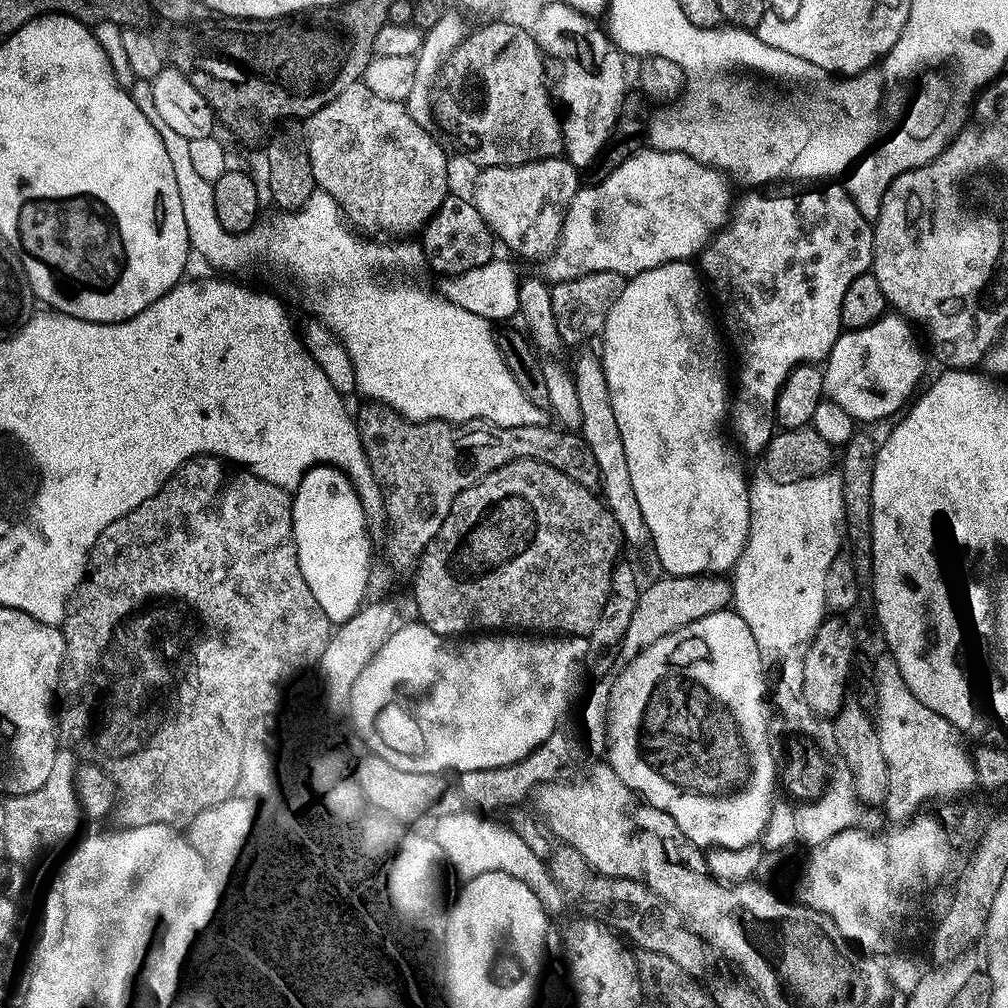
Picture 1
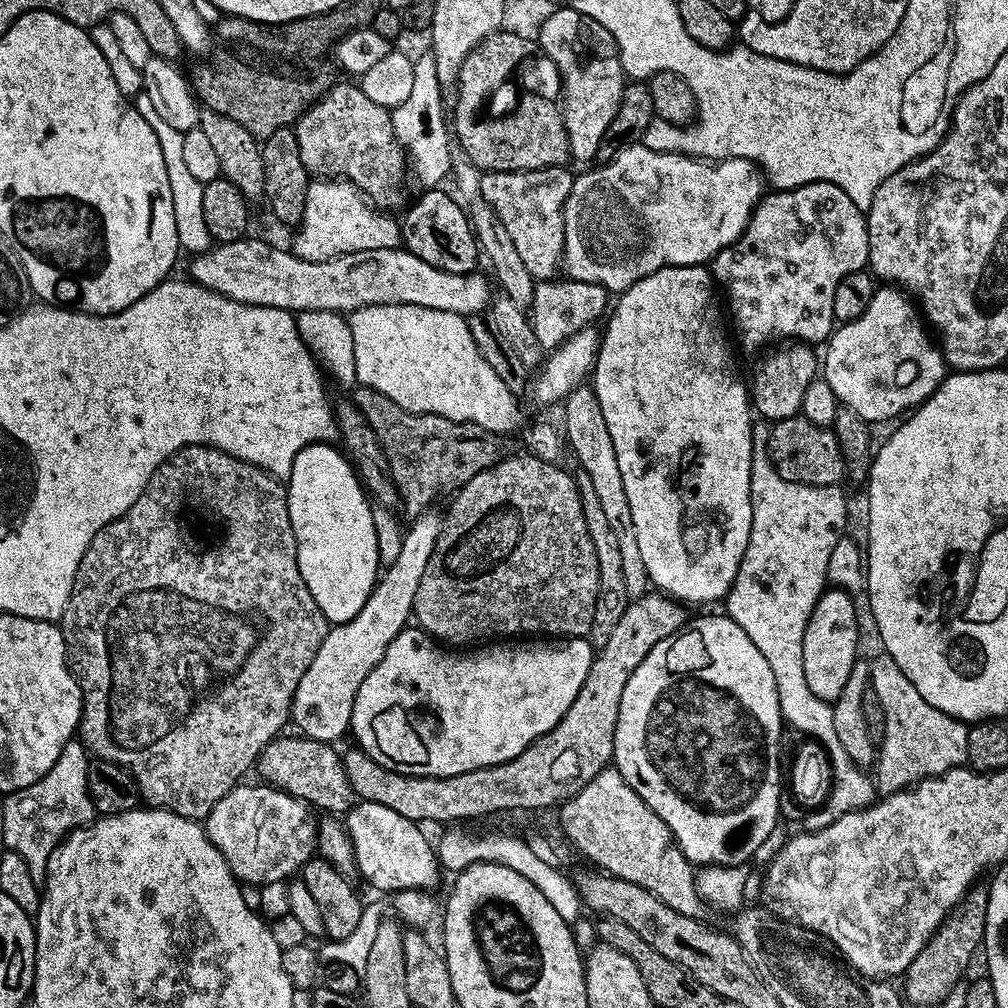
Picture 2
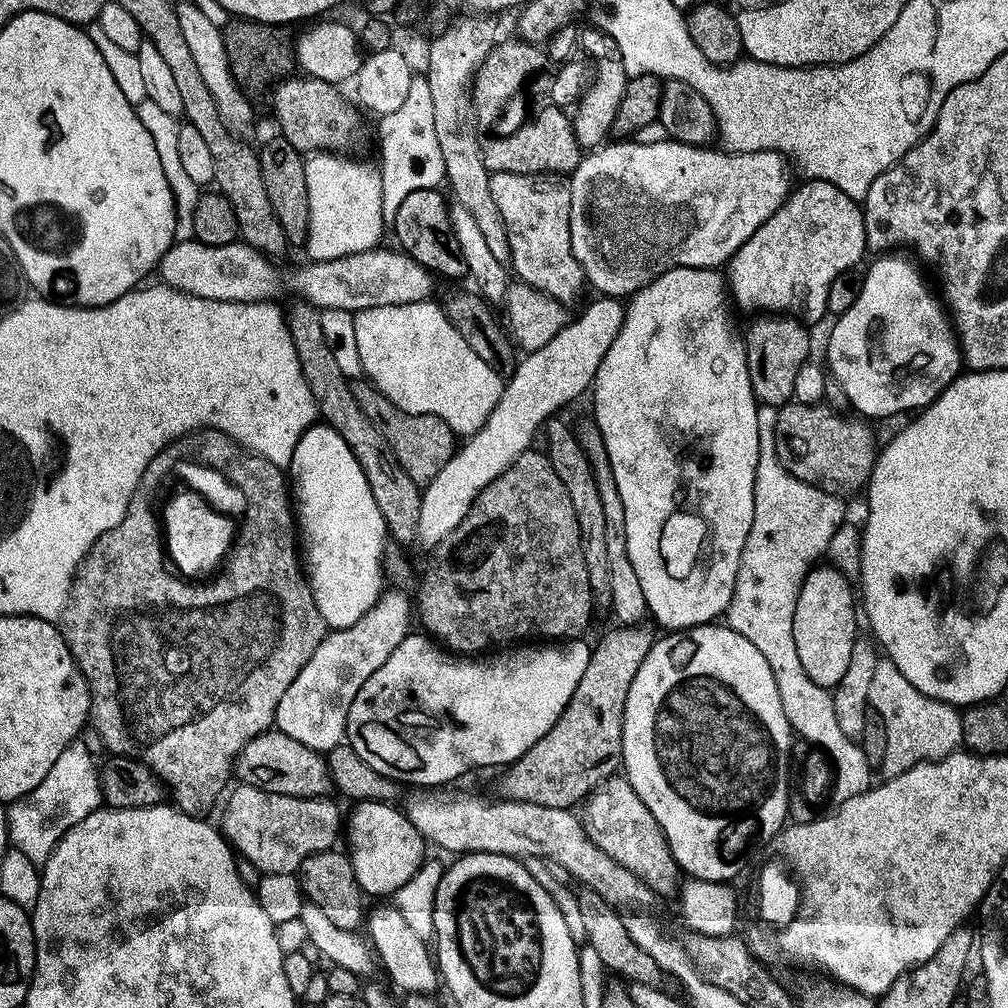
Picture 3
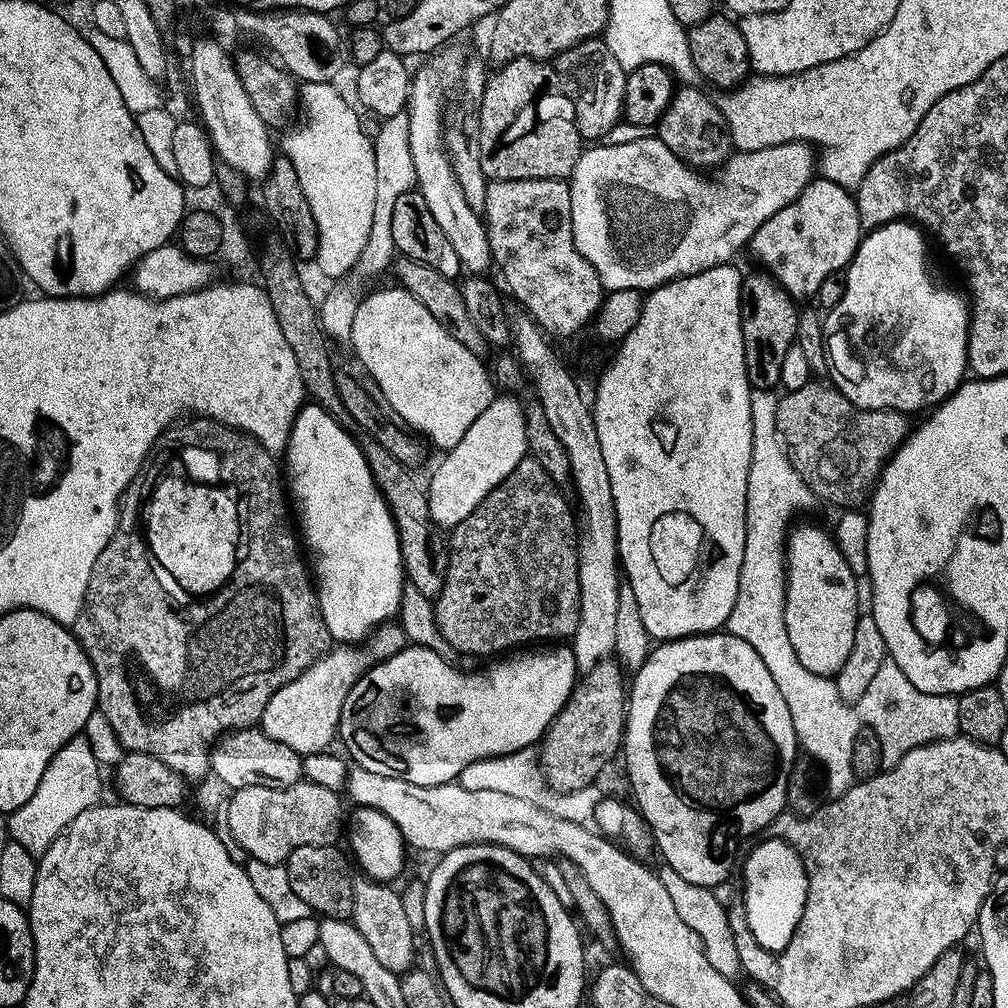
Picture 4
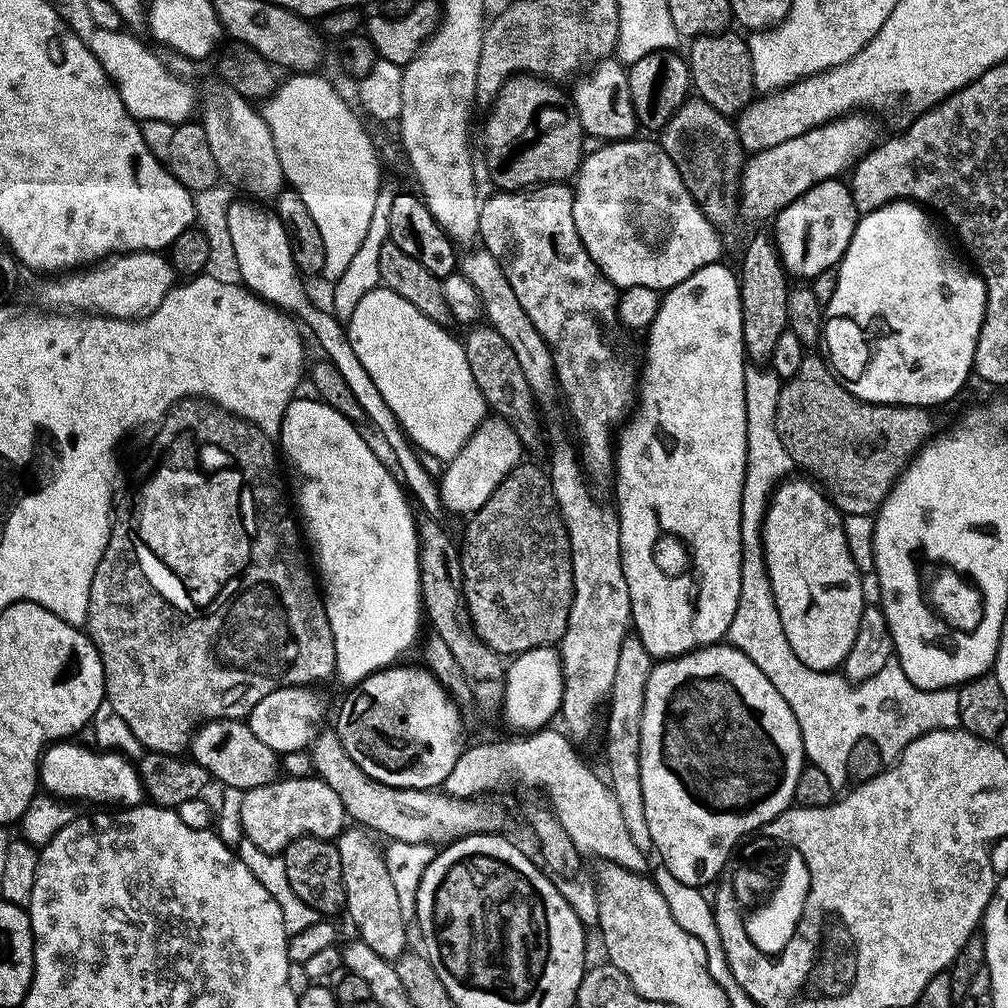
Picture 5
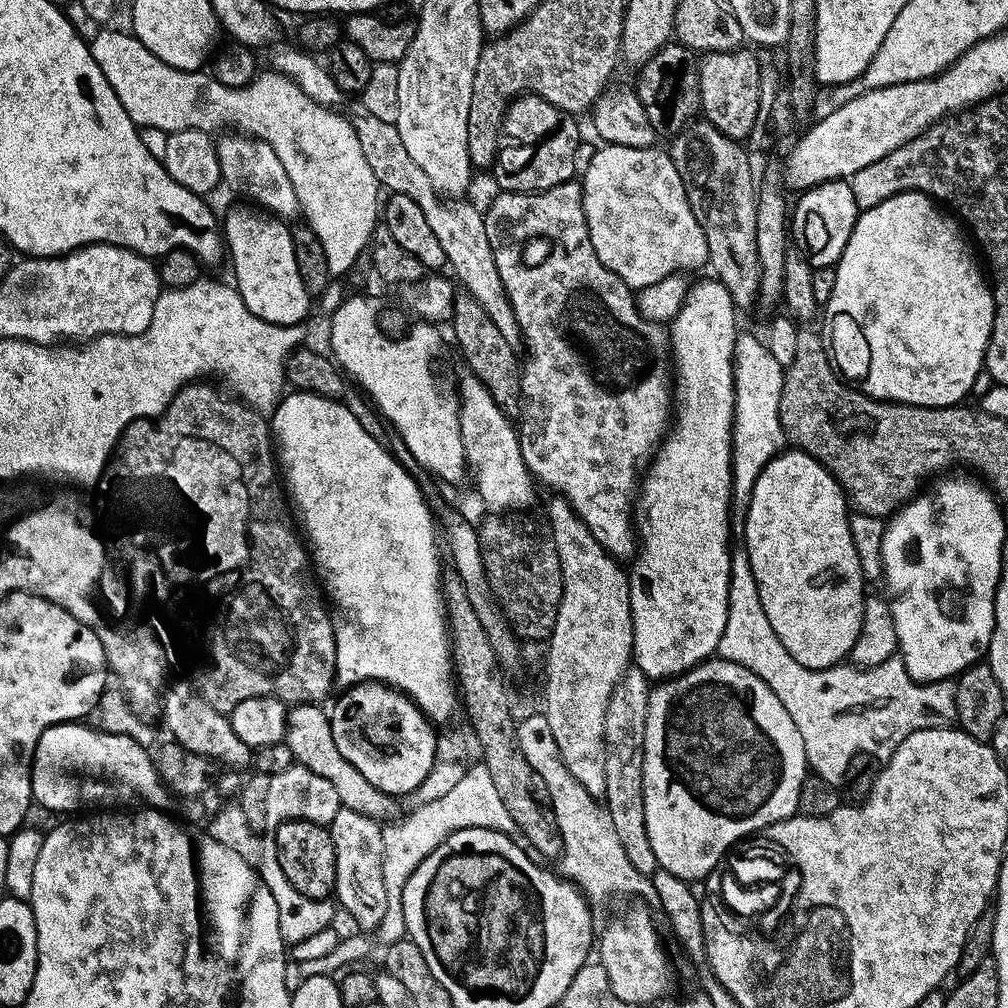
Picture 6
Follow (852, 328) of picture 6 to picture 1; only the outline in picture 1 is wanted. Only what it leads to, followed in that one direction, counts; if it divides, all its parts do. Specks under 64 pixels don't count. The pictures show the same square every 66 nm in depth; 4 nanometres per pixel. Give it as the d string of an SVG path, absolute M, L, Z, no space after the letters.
M883 314L864 328L841 331L822 368L827 399L840 406L856 422L884 420L892 415L895 417L913 399L917 391L916 383L924 376L924 356L920 353L919 346L912 341L913 325L899 314L891 315Z

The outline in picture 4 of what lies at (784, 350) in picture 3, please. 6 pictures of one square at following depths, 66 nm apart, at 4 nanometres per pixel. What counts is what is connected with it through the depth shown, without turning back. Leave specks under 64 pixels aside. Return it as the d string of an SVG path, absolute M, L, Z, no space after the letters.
M756 270L743 277L740 285L740 299L743 301L740 309L740 321L742 322L742 342L744 343L744 361L746 362L746 374L748 383L756 390L772 390L781 383L782 362L785 361L786 352L797 343L796 327L799 325L800 312L797 301L785 290L774 276L769 276L767 271Z

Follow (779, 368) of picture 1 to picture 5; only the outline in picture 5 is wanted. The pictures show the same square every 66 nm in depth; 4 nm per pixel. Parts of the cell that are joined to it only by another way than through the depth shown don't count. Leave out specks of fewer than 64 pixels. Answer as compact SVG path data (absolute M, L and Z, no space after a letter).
M840 178L823 180L776 213L774 239L780 252L780 261L789 277L813 278L827 268L837 267L846 254L856 229L858 213L851 187L842 181Z

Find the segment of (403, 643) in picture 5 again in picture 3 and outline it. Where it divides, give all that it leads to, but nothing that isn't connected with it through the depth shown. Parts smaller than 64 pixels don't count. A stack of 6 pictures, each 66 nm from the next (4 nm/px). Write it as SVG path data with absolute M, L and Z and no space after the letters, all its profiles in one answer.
M317 422L307 428L292 451L290 465L290 496L294 501L294 520L299 531L308 539L306 552L306 575L308 585L312 587L314 602L322 614L329 629L346 628L358 622L373 607L386 585L386 529L382 510L370 494L366 476L358 466L354 454L342 437L323 422Z

